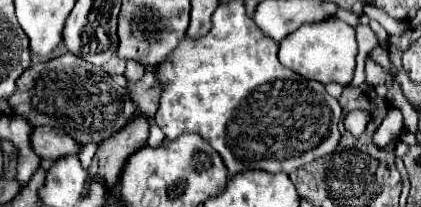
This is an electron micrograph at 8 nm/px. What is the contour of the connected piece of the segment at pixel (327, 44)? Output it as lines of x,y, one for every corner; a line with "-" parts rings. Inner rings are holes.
328,18
322,22
312,22
304,24
298,28
298,32
288,34
288,38
282,40
282,48
278,52
278,58
284,66
294,70
296,74
308,78
308,80
318,80
322,84
338,82
342,86
352,82
354,74
354,58
356,58
356,36
354,28
348,26
346,22
338,18

